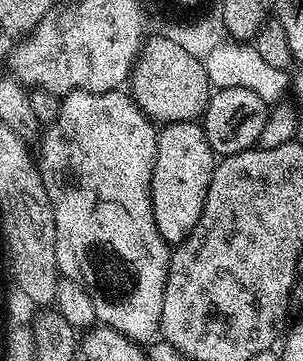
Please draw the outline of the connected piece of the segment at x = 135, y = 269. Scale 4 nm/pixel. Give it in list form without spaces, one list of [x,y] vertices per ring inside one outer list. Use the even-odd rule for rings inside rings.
[[[76,89],[74,93],[64,94],[58,118],[44,130],[39,141],[39,146],[41,145],[39,168],[43,187],[46,189],[54,209],[55,255],[60,276],[70,277],[75,283],[83,286],[87,295],[91,295],[91,303],[95,303],[95,315],[100,324],[110,325],[115,331],[127,335],[127,339],[138,343],[152,342],[158,336],[163,315],[163,291],[167,287],[167,279],[169,278],[171,249],[159,235],[159,227],[155,227],[155,215],[153,214],[153,168],[157,154],[158,132],[158,126],[142,113],[128,92],[88,93],[82,89]]]

